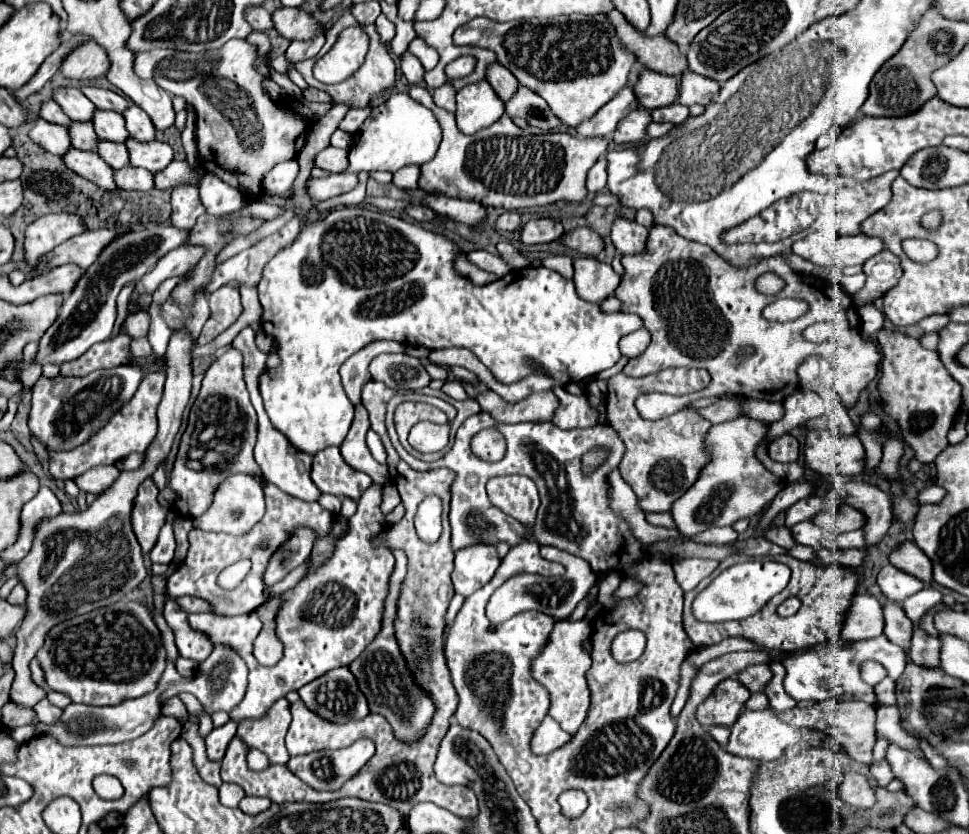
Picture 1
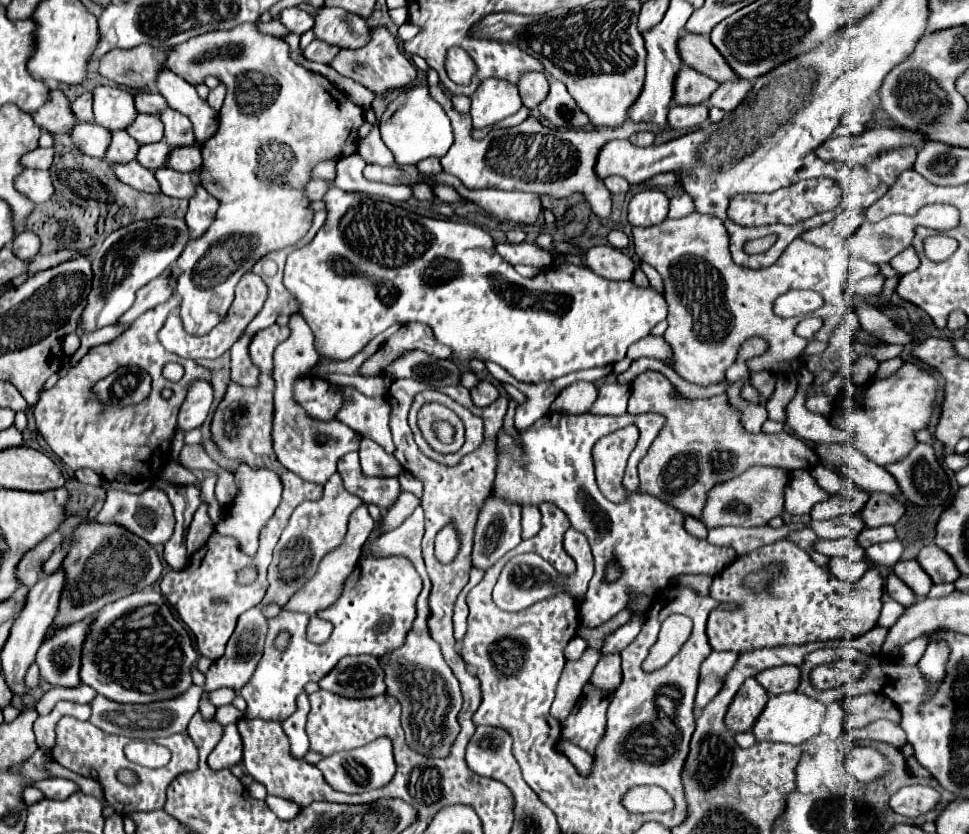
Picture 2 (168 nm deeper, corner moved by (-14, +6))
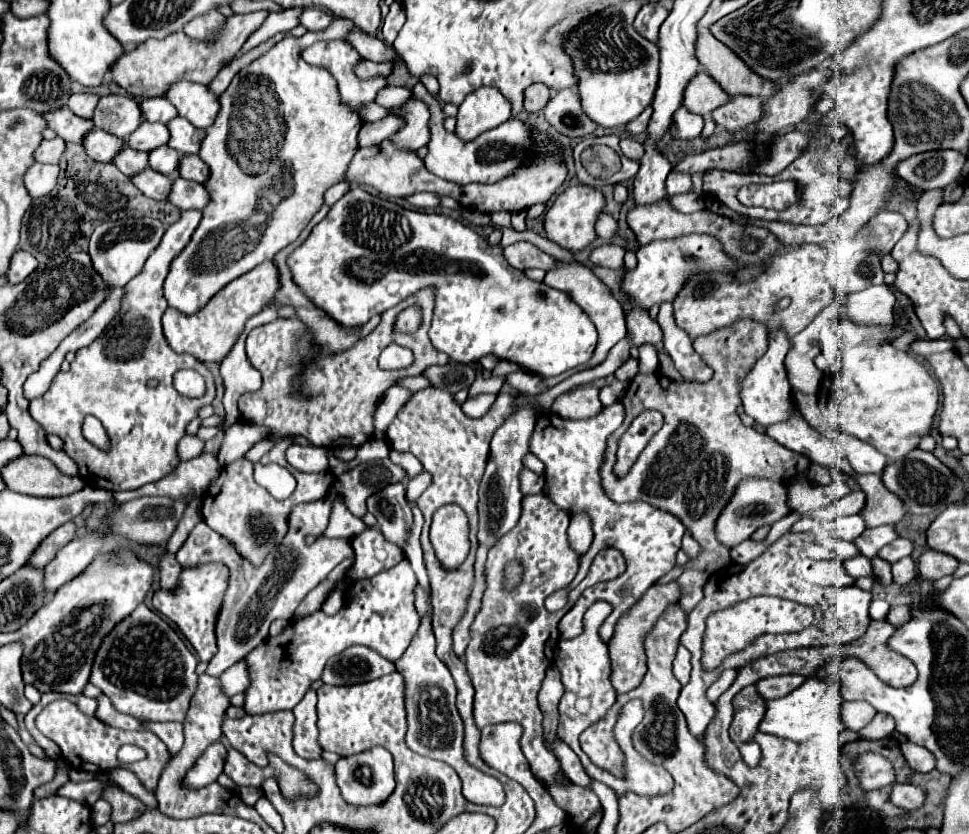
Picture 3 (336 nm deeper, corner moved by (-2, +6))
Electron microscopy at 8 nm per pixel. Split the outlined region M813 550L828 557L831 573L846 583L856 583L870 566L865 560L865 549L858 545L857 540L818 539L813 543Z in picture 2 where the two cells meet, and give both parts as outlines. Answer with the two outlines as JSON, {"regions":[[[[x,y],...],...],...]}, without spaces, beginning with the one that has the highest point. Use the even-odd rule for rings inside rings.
{"regions":[[[[848,538],[818,539],[813,543],[813,550],[828,558],[840,556],[854,562],[865,560],[865,549],[857,540]]],[[[840,556],[829,558],[831,573],[839,579],[845,580],[846,583],[856,583],[857,580],[863,577],[869,566],[867,560],[854,562]]]]}

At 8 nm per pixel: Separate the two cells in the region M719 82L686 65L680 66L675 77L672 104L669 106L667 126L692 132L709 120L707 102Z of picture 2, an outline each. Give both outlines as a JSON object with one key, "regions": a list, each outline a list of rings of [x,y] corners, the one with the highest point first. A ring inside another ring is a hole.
{"regions":[[[[682,65],[675,77],[672,103],[677,105],[707,104],[709,96],[718,86],[718,81]]],[[[700,103],[697,105],[677,105],[669,106],[667,115],[667,126],[672,129],[684,129],[692,132],[701,126],[703,122],[709,120],[708,104]]]]}

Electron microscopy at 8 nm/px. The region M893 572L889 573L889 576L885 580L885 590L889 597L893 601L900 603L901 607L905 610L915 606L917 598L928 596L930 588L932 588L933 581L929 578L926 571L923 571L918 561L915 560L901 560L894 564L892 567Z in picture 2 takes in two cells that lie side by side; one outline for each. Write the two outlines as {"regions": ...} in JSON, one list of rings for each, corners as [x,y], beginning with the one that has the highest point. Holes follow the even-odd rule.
{"regions":[[[[901,560],[892,567],[893,572],[902,580],[917,598],[928,596],[930,588],[932,588],[933,581],[929,578],[926,571],[923,571],[918,561],[915,560]]],[[[894,572],[889,573],[885,580],[885,590],[893,601],[900,603],[901,607],[905,610],[915,606],[917,603],[917,596],[913,593],[912,589],[900,580]]]]}

